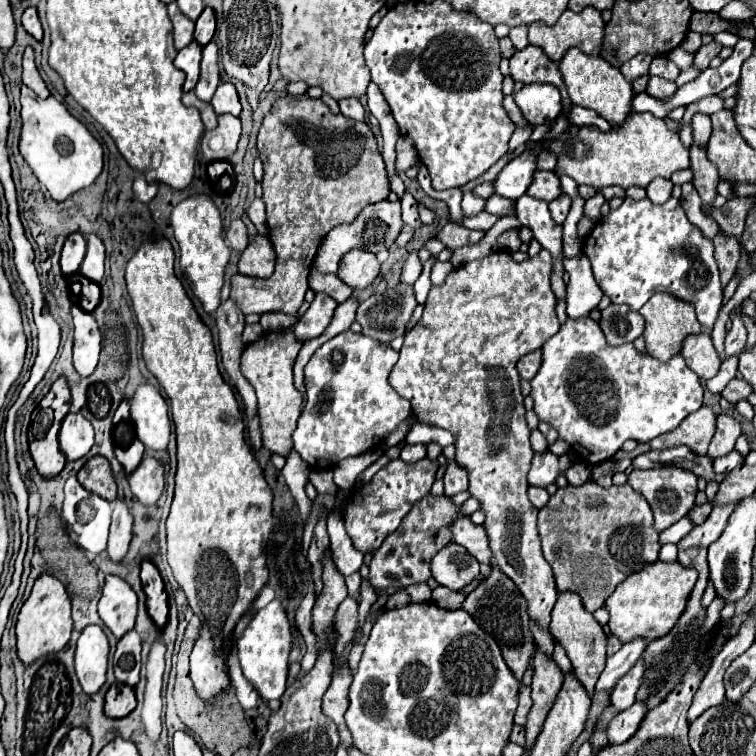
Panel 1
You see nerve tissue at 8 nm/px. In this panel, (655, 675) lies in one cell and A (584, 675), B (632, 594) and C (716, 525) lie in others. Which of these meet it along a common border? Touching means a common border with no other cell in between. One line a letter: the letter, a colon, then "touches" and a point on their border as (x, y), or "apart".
A: apart
B: touches (685, 599)
C: touches (693, 547)

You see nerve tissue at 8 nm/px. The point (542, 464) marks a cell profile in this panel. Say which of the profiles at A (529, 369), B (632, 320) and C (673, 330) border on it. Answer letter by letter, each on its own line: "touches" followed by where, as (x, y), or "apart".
A: apart
B: apart
C: apart

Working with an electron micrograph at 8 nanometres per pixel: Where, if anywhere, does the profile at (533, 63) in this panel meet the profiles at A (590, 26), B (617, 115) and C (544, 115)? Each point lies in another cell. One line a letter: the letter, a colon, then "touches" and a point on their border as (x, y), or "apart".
A: touches (544, 52)
B: touches (564, 84)
C: touches (552, 85)

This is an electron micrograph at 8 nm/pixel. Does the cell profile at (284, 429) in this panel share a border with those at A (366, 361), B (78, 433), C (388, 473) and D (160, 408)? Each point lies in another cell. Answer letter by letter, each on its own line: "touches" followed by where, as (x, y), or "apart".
A: touches (295, 427)
B: apart
C: apart
D: apart

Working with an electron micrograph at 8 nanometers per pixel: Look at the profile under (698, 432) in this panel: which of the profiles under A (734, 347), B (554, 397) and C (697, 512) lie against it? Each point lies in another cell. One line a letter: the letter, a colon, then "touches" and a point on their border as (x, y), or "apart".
A: apart
B: touches (678, 426)
C: apart

